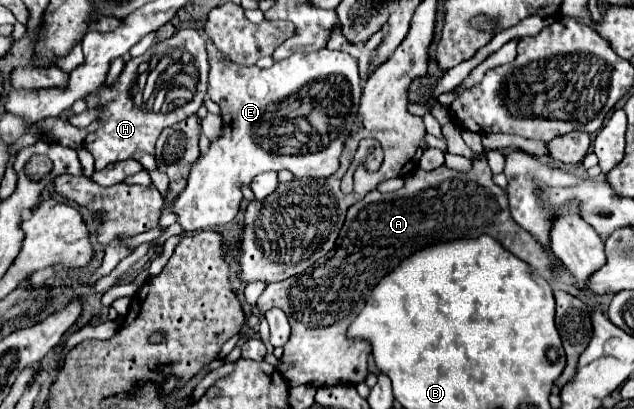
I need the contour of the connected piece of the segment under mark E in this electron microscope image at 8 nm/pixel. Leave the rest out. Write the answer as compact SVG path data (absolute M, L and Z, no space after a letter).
M206 37L206 53L210 61L208 97L220 105L222 135L210 143L208 151L192 165L184 191L176 197L172 213L186 233L206 227L218 227L230 223L242 201L238 185L248 185L258 173L288 169L294 177L330 177L338 169L338 157L342 153L342 141L358 117L360 105L360 77L356 61L342 51L322 49L318 53L294 53L286 61L274 63L270 69L258 69L256 65L244 67L228 61Z

